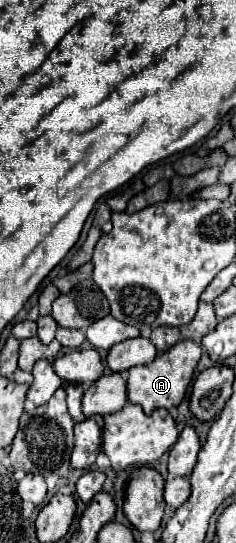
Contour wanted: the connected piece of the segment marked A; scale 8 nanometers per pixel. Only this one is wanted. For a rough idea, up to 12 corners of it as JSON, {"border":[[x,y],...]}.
{"border":[[183,340],[133,366],[127,398],[145,414],[173,408],[191,384],[201,348]]}

